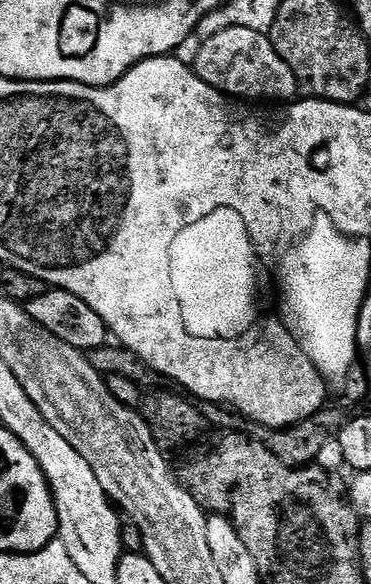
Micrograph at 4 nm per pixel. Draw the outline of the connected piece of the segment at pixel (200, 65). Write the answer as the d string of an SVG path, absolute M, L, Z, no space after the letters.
M230 26L200 41L197 47L199 51L193 61L195 75L228 98L258 100L263 104L287 104L300 93L293 68L277 56L277 48L273 48L270 37L264 31Z

